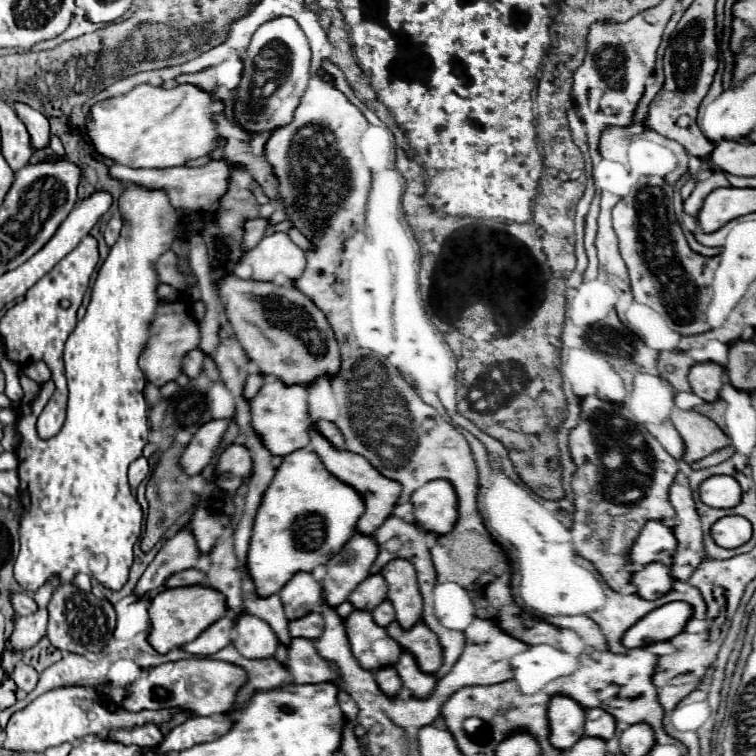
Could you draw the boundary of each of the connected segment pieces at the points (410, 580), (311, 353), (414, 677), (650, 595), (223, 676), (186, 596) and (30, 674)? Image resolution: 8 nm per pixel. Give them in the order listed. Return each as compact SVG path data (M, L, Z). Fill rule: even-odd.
M391 559L381 575L389 585L387 599L393 603L397 621L401 627L409 629L421 619L423 599L417 591L417 571L413 571L413 563L407 559Z
M229 275L219 281L217 295L235 337L263 375L275 375L287 385L307 385L315 377L339 369L339 345L335 335L325 315L299 289L243 281Z
M401 651L401 657L399 657L395 669L399 671L403 685L411 691L411 695L415 695L415 697L431 695L437 679L435 679L435 675L425 675L423 671L417 671L417 663L413 663L413 655L405 655L405 651Z
M649 563L633 573L631 583L637 587L637 595L643 599L657 599L673 589L671 565Z
M185 659L175 663L163 663L151 667L147 677L137 679L129 685L131 695L123 701L125 709L141 711L141 709L165 709L165 707L181 707L183 711L193 711L193 715L217 715L227 713L233 707L235 695L241 689L241 683L249 679L243 667L233 663L215 661L215 659Z
M175 587L161 591L149 607L151 617L151 635L149 643L159 651L167 653L175 647L183 647L185 643L193 641L205 627L213 625L217 619L227 615L229 607L225 607L225 595L211 587Z
M19 663L15 667L15 671L13 671L13 679L15 679L15 683L17 683L19 689L23 689L25 693L31 693L35 689L37 681L39 681L39 673L33 667Z

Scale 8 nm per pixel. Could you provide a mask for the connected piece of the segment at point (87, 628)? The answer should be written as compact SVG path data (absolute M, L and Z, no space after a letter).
M63 583L57 587L51 595L51 601L47 605L49 611L49 625L47 625L47 637L53 647L71 651L71 653L87 653L87 651L99 651L113 635L115 631L115 609L107 599L97 599L93 593L81 591L73 583Z

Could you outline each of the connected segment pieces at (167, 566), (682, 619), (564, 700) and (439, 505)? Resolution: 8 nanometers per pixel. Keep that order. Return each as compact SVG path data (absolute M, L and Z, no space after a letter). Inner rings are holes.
M189 525L181 527L171 539L163 543L161 551L149 563L135 587L135 593L147 595L149 591L161 587L169 575L195 567L199 557L197 543L193 543L193 535L189 535Z
M685 601L665 603L653 609L649 615L645 615L641 623L635 623L623 635L623 645L627 649L633 649L633 647L647 647L649 643L669 641L685 629L691 615L693 615L693 607Z
M559 693L549 703L551 743L557 749L571 749L583 735L581 723L585 723L585 709L569 695Z
M435 479L419 487L411 497L415 521L425 531L449 533L457 523L457 493L445 479Z

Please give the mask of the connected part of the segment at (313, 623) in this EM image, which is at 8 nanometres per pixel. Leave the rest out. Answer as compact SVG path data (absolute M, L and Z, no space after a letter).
M309 613L303 615L301 619L293 619L289 623L289 633L291 637L307 637L307 639L317 639L323 631L323 617L319 613Z

